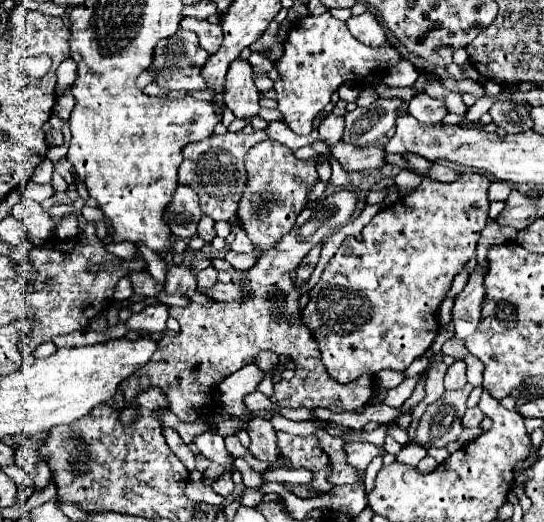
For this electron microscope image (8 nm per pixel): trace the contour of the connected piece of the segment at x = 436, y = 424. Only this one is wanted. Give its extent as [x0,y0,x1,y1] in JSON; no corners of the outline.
[417,385,473,447]

